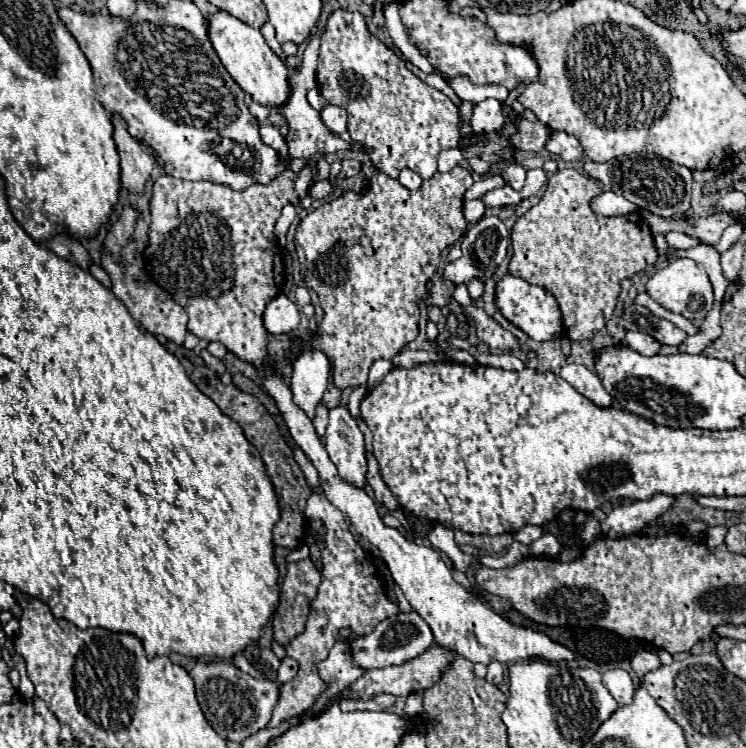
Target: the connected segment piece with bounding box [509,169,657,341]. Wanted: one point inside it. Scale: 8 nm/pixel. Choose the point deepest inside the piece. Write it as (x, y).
(559, 244)

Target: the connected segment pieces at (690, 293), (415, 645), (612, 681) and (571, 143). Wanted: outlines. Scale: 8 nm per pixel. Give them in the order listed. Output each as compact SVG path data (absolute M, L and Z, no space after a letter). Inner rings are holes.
M675 259L665 269L657 271L645 285L647 293L665 309L679 313L691 321L701 321L713 307L713 285L705 269L691 259Z
M409 611L409 613L399 613L393 615L385 621L381 621L373 633L365 635L365 637L357 637L357 639L349 639L353 645L353 659L359 667L363 669L375 669L375 667L389 667L389 665L403 665L411 659L415 659L417 655L421 655L423 651L427 651L433 645L433 633L429 629L429 625L425 623L425 619L421 619L421 615L417 615L417 611Z
M623 669L607 671L607 673L603 673L603 683L619 705L627 705L633 701L635 687L633 687L633 681L627 671L623 671Z
M555 131L553 137L547 141L545 149L561 155L565 161L579 161L583 155L583 147L579 145L579 141L563 131Z

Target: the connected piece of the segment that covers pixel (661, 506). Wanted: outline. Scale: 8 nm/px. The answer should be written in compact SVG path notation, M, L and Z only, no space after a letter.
M657 493L647 501L633 501L631 505L619 505L601 522L602 534L612 539L639 533L645 525L661 517L671 505L673 495Z

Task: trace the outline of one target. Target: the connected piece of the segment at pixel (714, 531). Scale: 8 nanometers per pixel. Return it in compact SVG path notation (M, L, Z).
M709 527L707 529L707 545L709 545L709 549L715 549L717 545L721 545L723 539L725 539L725 533L727 533L727 527Z

